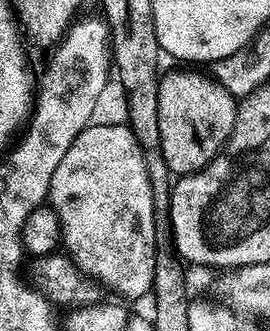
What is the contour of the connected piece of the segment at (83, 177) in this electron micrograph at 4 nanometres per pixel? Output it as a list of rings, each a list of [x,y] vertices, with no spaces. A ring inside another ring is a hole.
[[[99,123],[87,125],[78,135],[78,139],[74,139],[74,143],[70,143],[70,151],[66,151],[66,155],[62,155],[62,163],[58,163],[58,171],[54,171],[54,175],[50,179],[50,187],[48,188],[47,204],[51,205],[52,210],[56,212],[60,220],[60,240],[62,242],[63,252],[71,257],[72,262],[76,264],[87,277],[91,277],[97,285],[103,287],[105,290],[113,289],[113,291],[117,293],[113,294],[120,299],[128,299],[124,297],[144,296],[147,298],[149,294],[151,294],[152,280],[154,279],[154,199],[151,197],[151,179],[148,177],[146,149],[140,146],[140,141],[135,136],[139,137],[124,123],[121,123],[121,125],[99,125]]]

